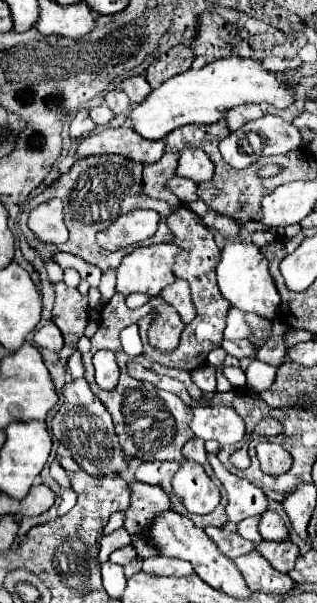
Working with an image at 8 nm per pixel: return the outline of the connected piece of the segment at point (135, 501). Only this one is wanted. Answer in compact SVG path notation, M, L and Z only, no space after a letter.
M136 481L130 485L130 489L132 489L132 503L126 509L128 519L124 521L124 529L130 533L138 557L148 559L158 555L158 549L156 545L152 545L152 541L148 541L144 529L148 529L148 525L154 521L154 517L158 517L158 513L172 511L172 503L160 487Z

